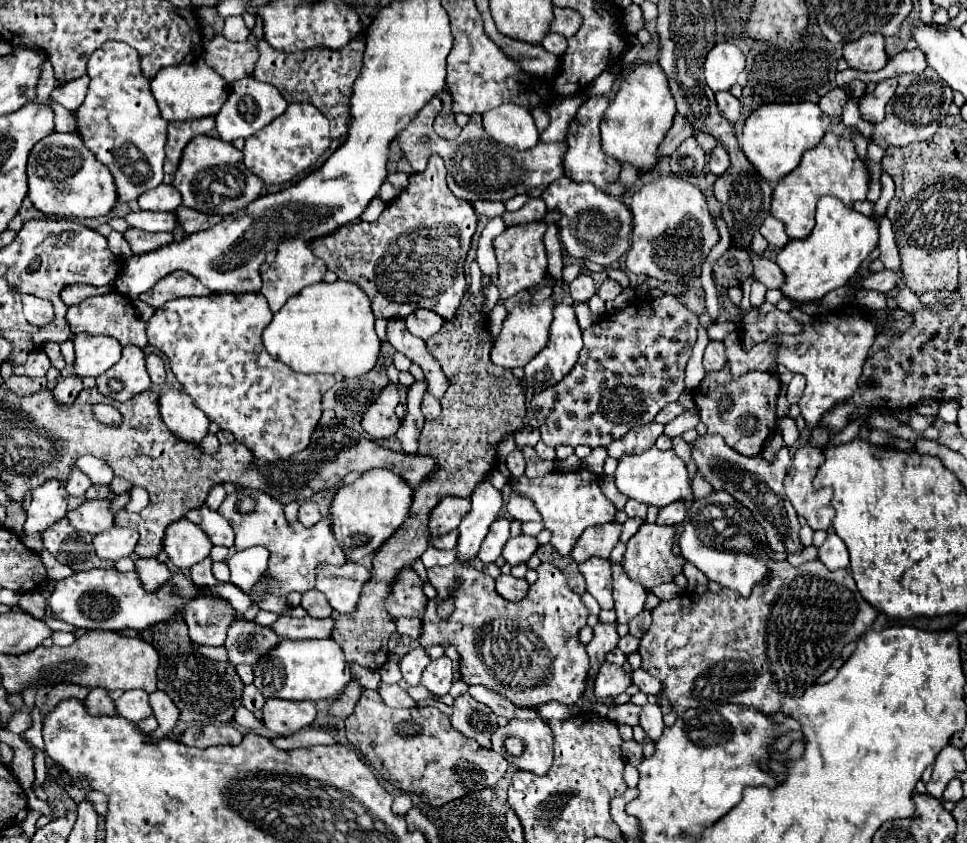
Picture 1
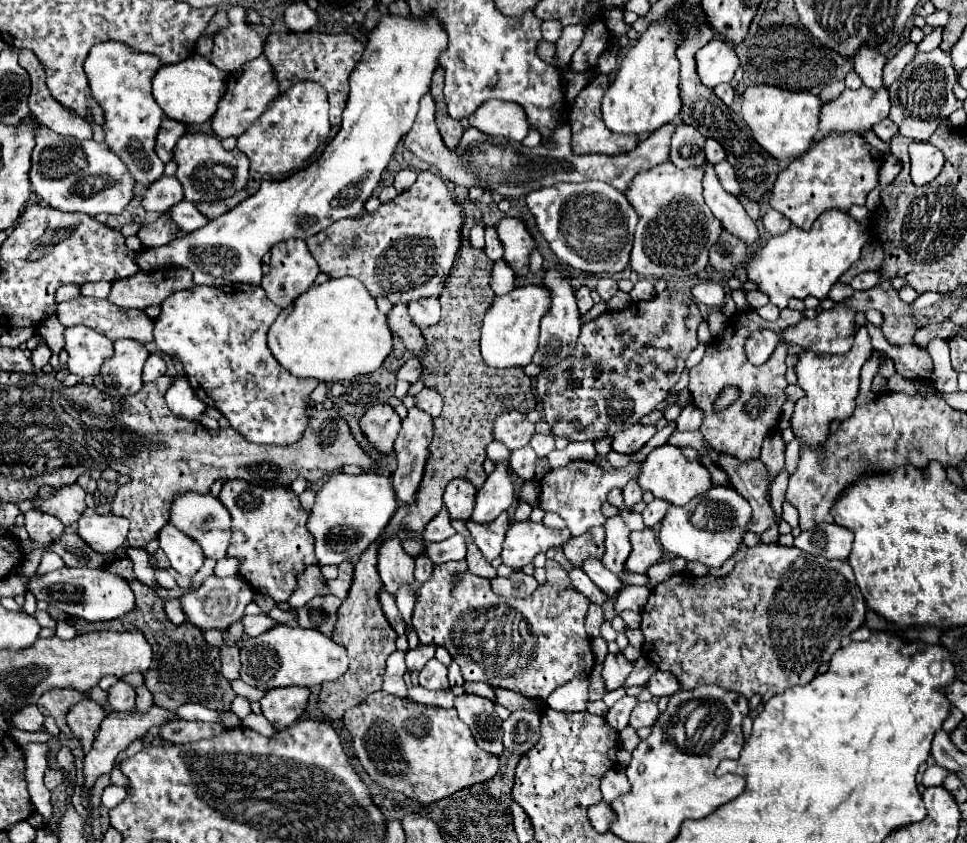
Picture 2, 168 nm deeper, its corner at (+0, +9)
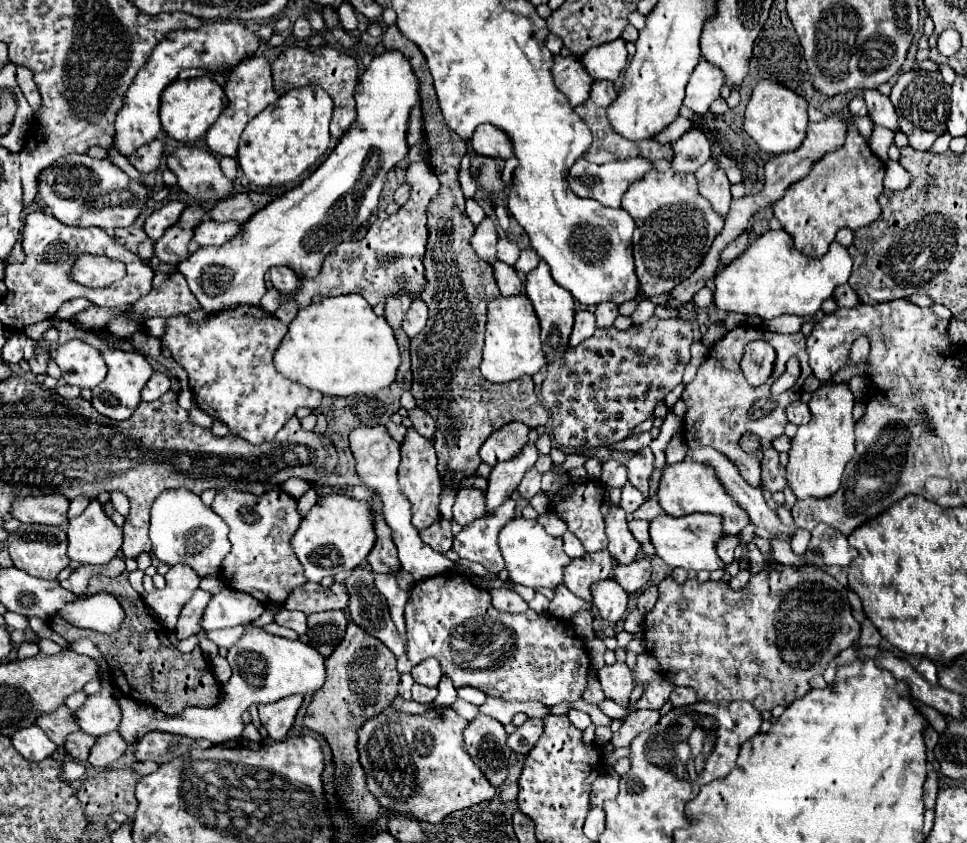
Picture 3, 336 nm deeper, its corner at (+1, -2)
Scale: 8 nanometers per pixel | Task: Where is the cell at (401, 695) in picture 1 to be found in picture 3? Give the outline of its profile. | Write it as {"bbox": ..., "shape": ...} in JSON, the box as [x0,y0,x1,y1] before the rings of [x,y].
{"bbox":[450,700,478,720],"shape":[[[456,700],[452,706],[450,706],[456,714],[460,714],[460,716],[464,716],[466,720],[470,720],[470,718],[474,718],[476,714],[478,714],[478,708],[474,706],[474,704],[468,704],[468,702],[464,702],[464,700]]]}

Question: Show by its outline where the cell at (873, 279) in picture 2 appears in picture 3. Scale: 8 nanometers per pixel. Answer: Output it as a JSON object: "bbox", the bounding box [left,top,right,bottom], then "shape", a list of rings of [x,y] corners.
{"bbox":[834,284,860,308],"shape":[[[842,284],[840,288],[836,288],[834,296],[836,296],[836,302],[838,302],[840,308],[852,308],[852,306],[858,306],[860,304],[860,298],[850,288],[850,284]]]}

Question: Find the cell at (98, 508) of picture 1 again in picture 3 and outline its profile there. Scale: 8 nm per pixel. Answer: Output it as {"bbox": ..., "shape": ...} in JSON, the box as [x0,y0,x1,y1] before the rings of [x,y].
{"bbox":[12,494,70,526],"shape":[[[60,494],[26,496],[12,504],[12,516],[24,524],[64,526],[68,522],[70,500]]]}

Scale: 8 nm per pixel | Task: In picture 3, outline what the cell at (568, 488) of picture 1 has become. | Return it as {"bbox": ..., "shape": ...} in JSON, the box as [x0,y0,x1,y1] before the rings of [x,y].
{"bbox":[552,482,606,552],"shape":[[[580,482],[576,490],[554,502],[552,512],[568,524],[568,530],[582,542],[586,552],[598,552],[606,548],[604,518],[600,506],[604,502],[604,486],[600,482]]]}

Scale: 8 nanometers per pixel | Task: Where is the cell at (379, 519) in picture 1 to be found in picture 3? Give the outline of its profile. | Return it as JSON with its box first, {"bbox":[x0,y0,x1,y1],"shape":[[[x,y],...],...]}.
{"bbox":[292,492,376,582],"shape":[[[342,492],[320,498],[306,518],[302,518],[300,528],[292,538],[294,554],[302,562],[306,578],[312,582],[320,582],[324,576],[336,576],[338,572],[360,566],[374,544],[376,532],[372,506]]]}

